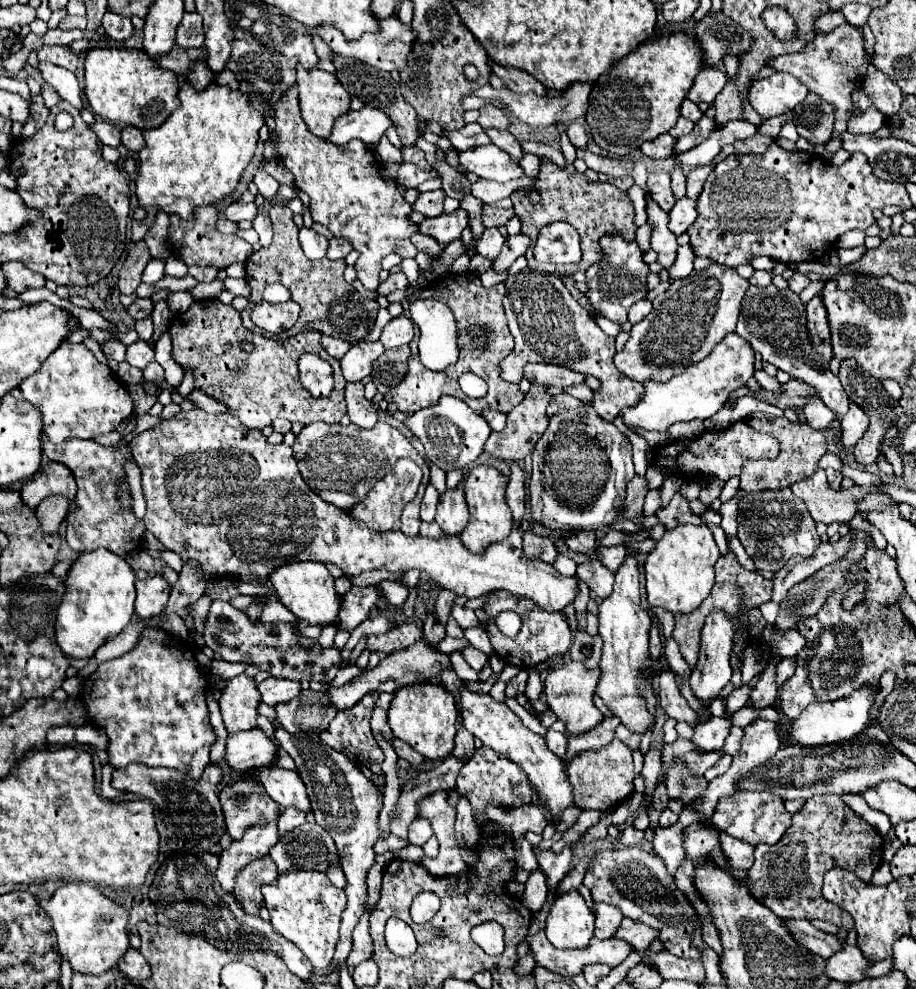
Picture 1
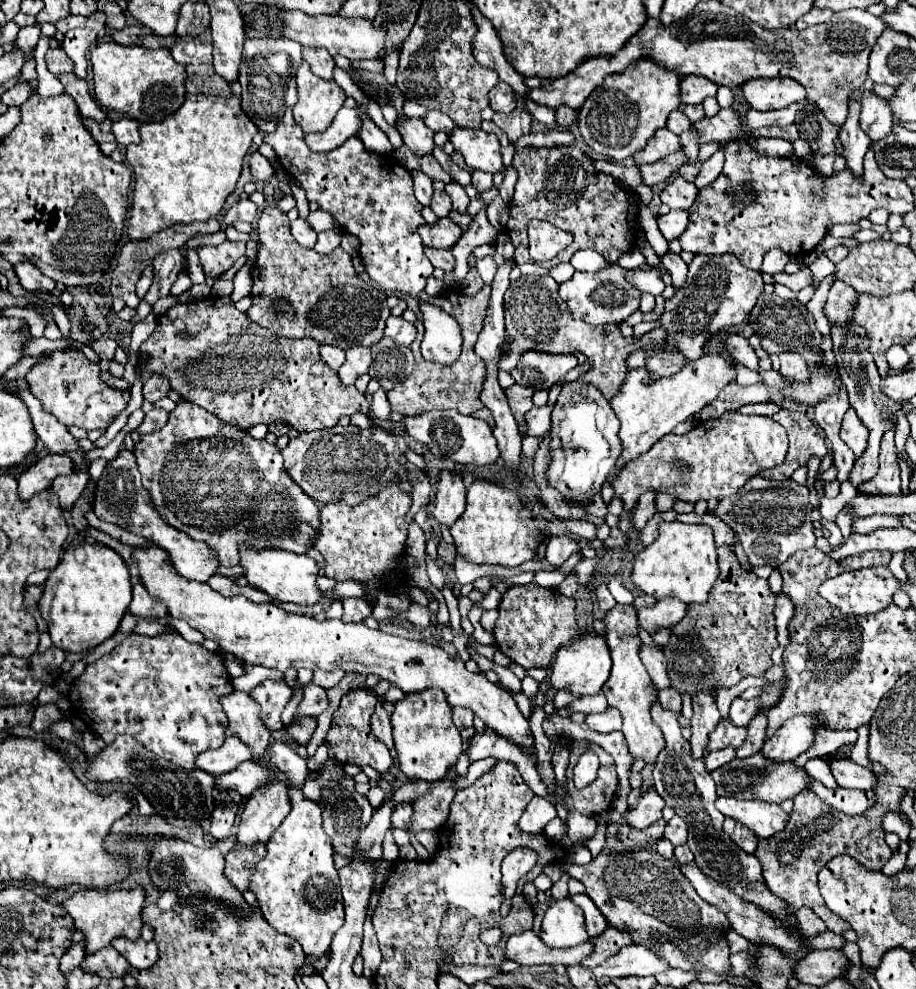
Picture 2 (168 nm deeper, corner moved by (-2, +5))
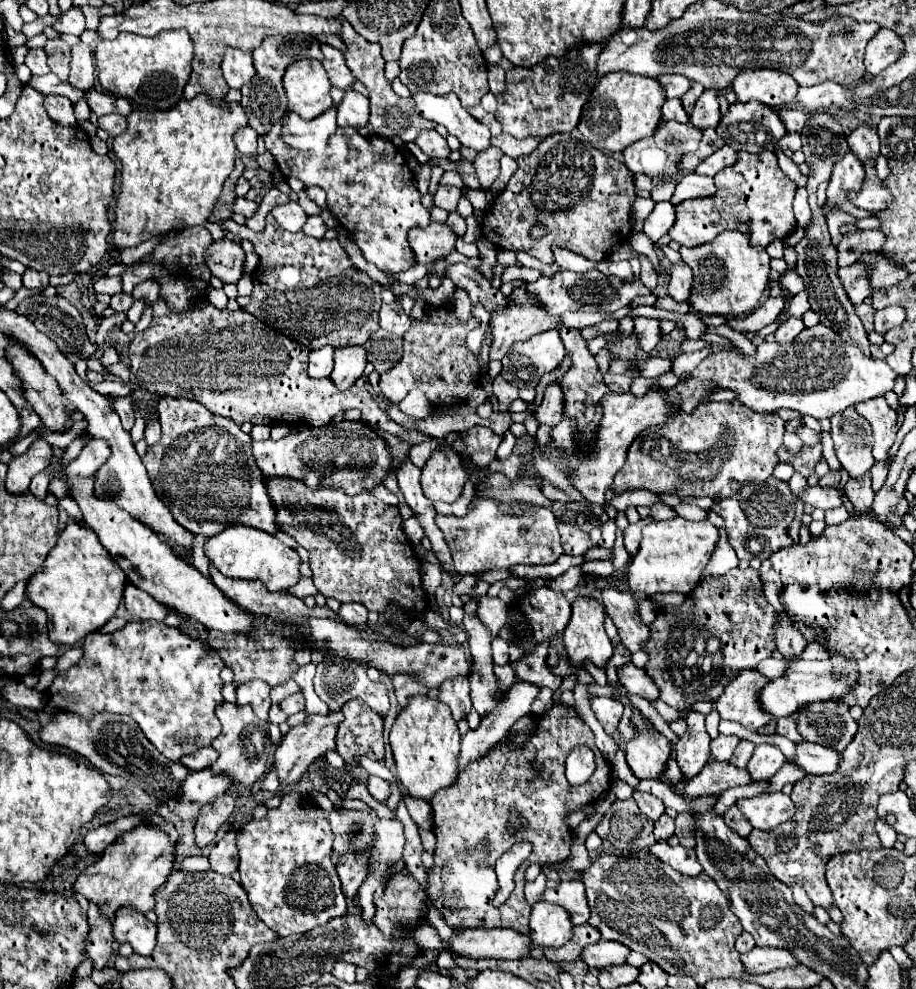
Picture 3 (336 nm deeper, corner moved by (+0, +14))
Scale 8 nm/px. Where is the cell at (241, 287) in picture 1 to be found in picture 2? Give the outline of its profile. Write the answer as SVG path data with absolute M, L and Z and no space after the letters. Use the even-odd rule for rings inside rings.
M217 279L215 285L213 285L213 295L215 297L227 297L227 295L231 295L231 291L233 291L233 281Z

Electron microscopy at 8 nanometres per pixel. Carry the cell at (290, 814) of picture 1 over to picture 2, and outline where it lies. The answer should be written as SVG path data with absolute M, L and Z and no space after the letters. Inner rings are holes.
M281 741L269 747L269 761L281 769L291 781L291 813L267 843L267 855L255 865L249 877L249 889L255 893L261 913L267 923L279 933L299 941L307 955L325 955L331 945L333 933L343 925L343 899L339 873L333 865L333 845L323 831L321 807L305 799L301 787L309 775L307 761Z

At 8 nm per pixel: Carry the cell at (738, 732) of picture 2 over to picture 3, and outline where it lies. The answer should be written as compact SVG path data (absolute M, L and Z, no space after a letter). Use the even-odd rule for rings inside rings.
M743 670L739 676L735 676L727 684L727 690L715 700L715 708L719 710L721 718L739 722L751 732L763 728L771 720L771 716L757 704L757 694L765 684L767 678L757 670Z

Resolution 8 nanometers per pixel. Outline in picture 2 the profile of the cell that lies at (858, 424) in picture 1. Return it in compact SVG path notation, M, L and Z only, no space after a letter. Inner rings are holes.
M849 409L845 413L839 437L855 453L855 457L861 457L865 453L865 449L867 449L867 429L861 423L861 419L857 417L855 409Z

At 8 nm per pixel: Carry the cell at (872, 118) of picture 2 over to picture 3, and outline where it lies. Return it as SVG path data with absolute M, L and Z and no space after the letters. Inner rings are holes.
M861 122L847 138L849 148L859 156L861 162L865 162L867 158L877 158L879 156L879 134L875 130L875 126L871 126L869 122Z

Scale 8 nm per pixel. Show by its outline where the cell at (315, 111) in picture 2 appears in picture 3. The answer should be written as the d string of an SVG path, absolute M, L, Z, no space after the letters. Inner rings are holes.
M297 60L283 76L283 86L287 94L287 110L299 114L303 120L317 118L333 106L329 90L331 82L319 60Z

